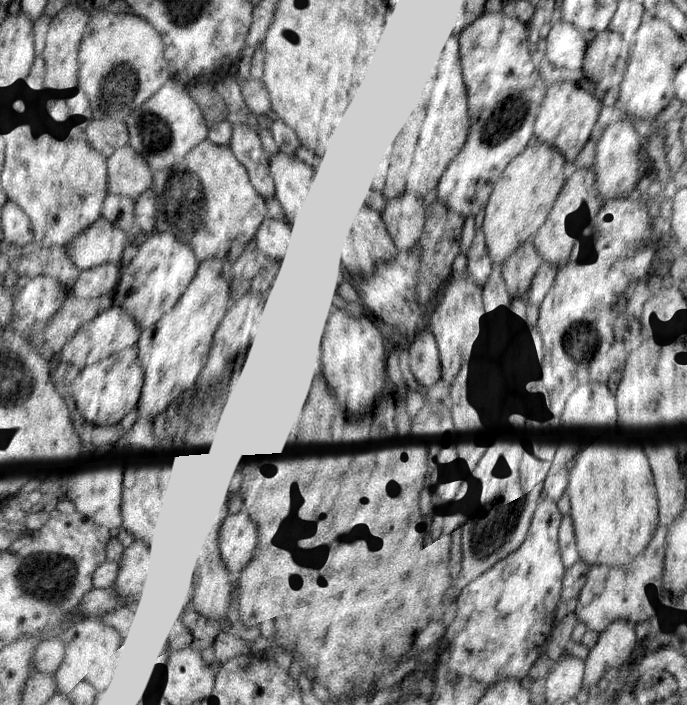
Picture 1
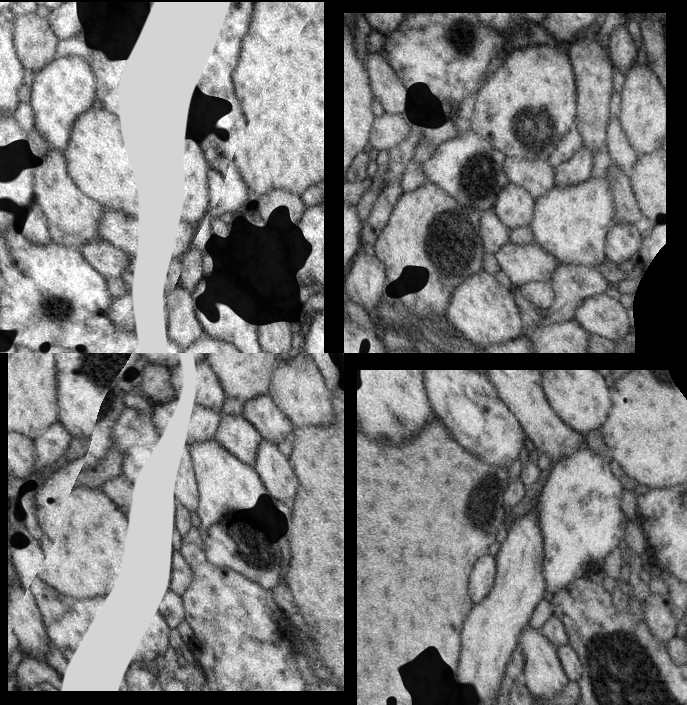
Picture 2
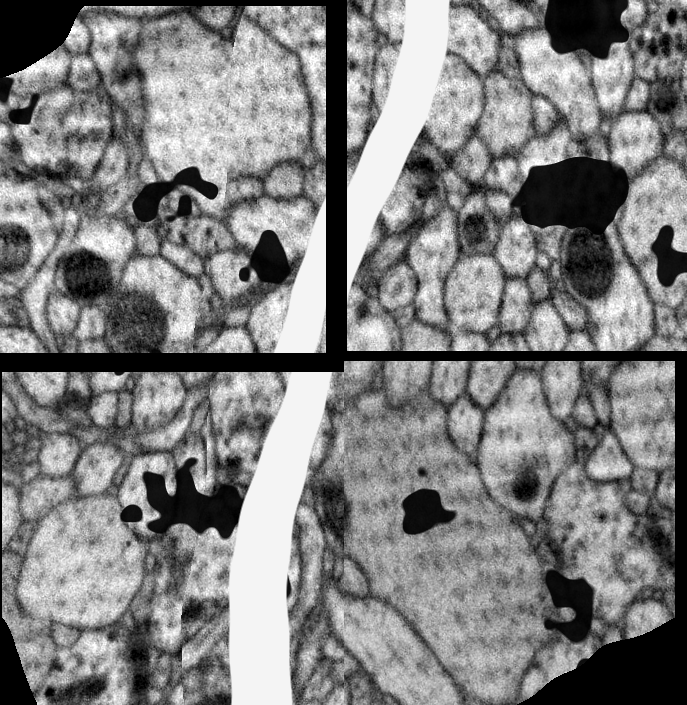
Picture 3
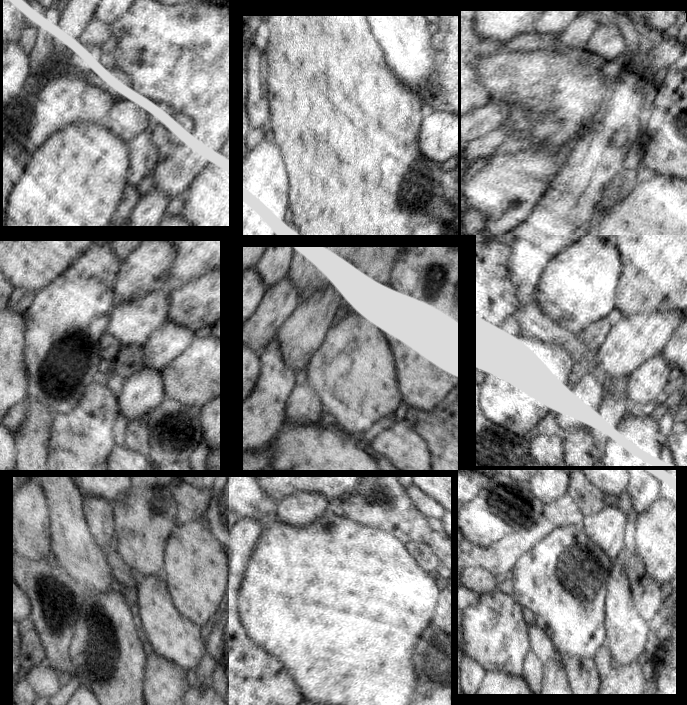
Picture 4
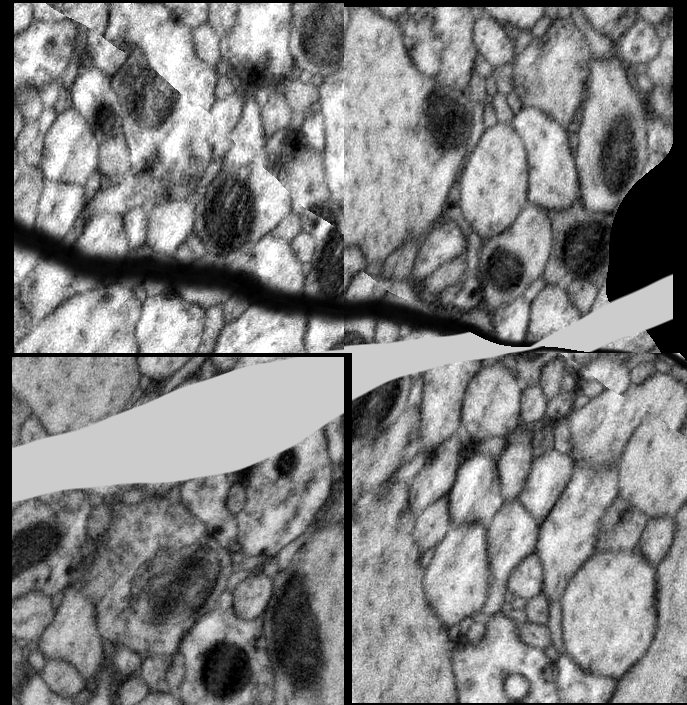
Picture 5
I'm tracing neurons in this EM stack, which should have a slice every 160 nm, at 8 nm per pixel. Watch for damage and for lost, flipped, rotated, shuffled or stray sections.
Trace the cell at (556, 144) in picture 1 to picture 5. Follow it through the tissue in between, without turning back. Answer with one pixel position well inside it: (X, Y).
(553, 179)

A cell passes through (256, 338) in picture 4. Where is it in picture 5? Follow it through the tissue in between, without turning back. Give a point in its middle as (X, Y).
(435, 480)

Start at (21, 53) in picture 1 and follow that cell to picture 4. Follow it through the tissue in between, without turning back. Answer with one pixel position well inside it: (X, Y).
(658, 540)

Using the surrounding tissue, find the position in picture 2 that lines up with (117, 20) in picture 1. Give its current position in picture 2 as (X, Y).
(536, 55)

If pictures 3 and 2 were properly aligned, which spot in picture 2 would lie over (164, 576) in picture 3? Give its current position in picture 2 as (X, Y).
(599, 478)

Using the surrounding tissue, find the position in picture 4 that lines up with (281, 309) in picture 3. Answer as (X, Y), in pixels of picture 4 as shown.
(360, 412)

